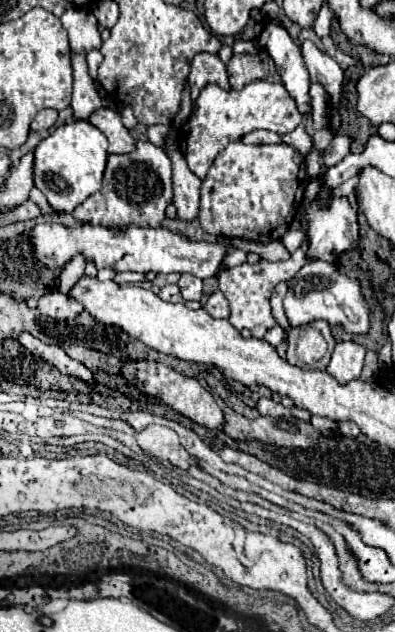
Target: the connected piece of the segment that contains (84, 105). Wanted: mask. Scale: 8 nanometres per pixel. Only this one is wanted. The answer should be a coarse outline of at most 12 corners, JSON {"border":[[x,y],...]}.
{"border":[[71,54],[73,116],[87,120],[99,108],[117,106],[101,98],[87,74],[85,54]]}

